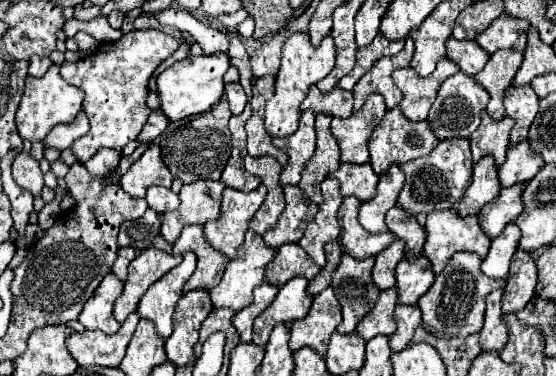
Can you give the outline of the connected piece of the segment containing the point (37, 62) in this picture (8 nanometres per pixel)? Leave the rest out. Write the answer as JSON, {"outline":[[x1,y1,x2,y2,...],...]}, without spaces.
{"outline":[[34,55,34,57,30,59,30,67,28,67,28,71,30,71,30,75,32,75,32,77,42,77,50,65,52,65,50,57]]}

